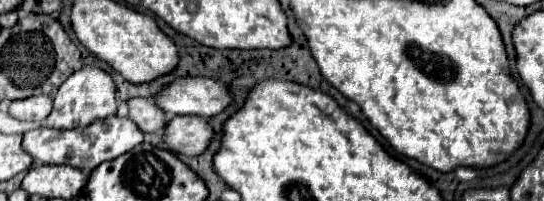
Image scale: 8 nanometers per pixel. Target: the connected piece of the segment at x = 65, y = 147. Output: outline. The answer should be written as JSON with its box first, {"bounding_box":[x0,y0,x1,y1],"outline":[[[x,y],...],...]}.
{"bounding_box":[23,102,143,171],"outline":[[[125,102],[118,106],[117,115],[107,117],[107,121],[97,121],[83,129],[49,129],[39,127],[33,131],[27,131],[23,135],[23,149],[33,157],[35,165],[41,163],[53,163],[53,165],[71,165],[83,171],[93,171],[103,161],[111,161],[133,147],[137,147],[143,141],[143,133],[139,127],[129,119],[128,107]]]}

